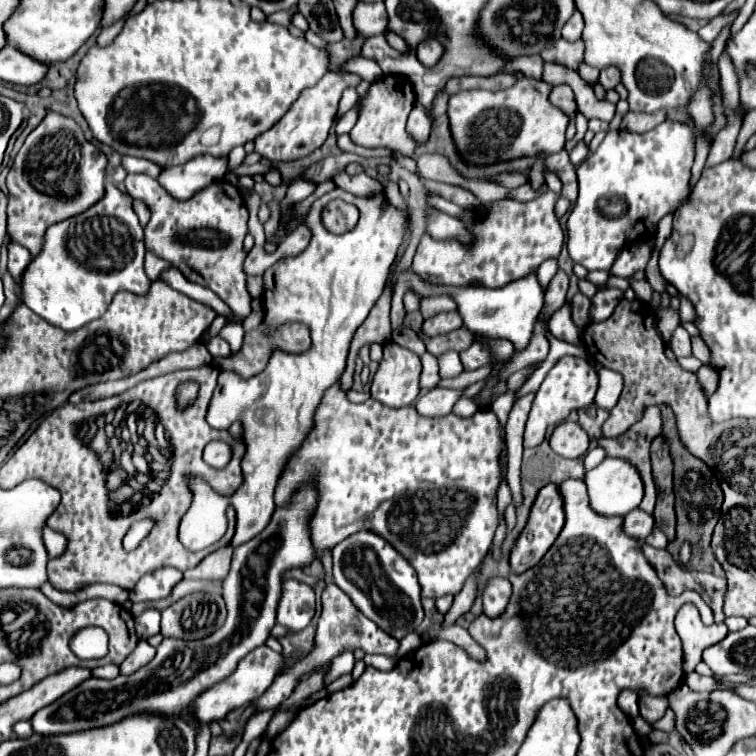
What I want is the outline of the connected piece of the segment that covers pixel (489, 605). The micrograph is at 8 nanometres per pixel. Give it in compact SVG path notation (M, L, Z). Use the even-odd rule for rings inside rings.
M494 576L486 582L484 592L482 592L482 602L484 602L484 612L488 616L498 616L504 612L506 604L510 598L510 582L502 576Z

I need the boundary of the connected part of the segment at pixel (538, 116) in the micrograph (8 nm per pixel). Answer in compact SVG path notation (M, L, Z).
M520 78L512 88L500 92L464 90L448 100L450 130L454 142L472 164L492 164L520 156L536 156L540 152L560 152L564 148L564 132L570 118L550 102L552 86L536 78Z

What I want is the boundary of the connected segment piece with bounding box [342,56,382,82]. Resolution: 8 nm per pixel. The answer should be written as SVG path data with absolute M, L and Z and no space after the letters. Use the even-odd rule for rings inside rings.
M362 56L352 58L342 70L350 70L350 72L358 74L360 78L364 78L364 80L368 80L368 82L376 82L376 80L380 80L380 76L382 76L380 66L378 66L376 62L372 62L372 60L368 60L368 58L362 58Z

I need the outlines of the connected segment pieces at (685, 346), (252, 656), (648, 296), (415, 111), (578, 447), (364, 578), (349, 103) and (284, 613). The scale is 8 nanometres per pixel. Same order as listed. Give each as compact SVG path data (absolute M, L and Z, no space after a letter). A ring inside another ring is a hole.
M678 326L672 334L672 340L670 340L670 348L672 352L676 354L676 358L680 356L690 356L692 350L690 350L690 334L686 332L684 326Z
M265 644L246 655L246 658L238 664L236 672L226 678L224 682L212 686L206 690L198 700L196 700L196 718L198 722L210 722L210 720L220 720L224 718L230 710L246 706L254 698L258 698L270 684L276 675L283 669L284 659L280 653L274 652ZM252 690L252 692L250 692ZM256 690L256 692L254 692Z
M633 277L628 278L633 290L636 292L636 299L640 302L646 302L650 304L652 299L653 288L650 286L646 279L635 280Z
M416 100L407 120L407 130L414 139L419 142L428 140L431 132L431 122L425 112L424 107Z
M562 422L552 432L550 446L564 458L578 458L588 448L588 434L576 422Z
M360 530L352 534L352 538L344 538L332 550L334 554L334 582L340 590L344 590L356 608L376 622L384 632L400 640L408 632L414 632L424 618L424 610L420 604L420 586L416 572L410 562L392 550L384 538L372 534L370 530Z
M346 88L346 92L342 94L342 100L340 100L336 118L342 118L342 114L346 114L354 106L354 102L356 102L356 90L354 88Z
M284 580L276 622L288 628L288 632L300 632L310 624L312 616L314 616L314 590L306 590L306 584L298 580Z

